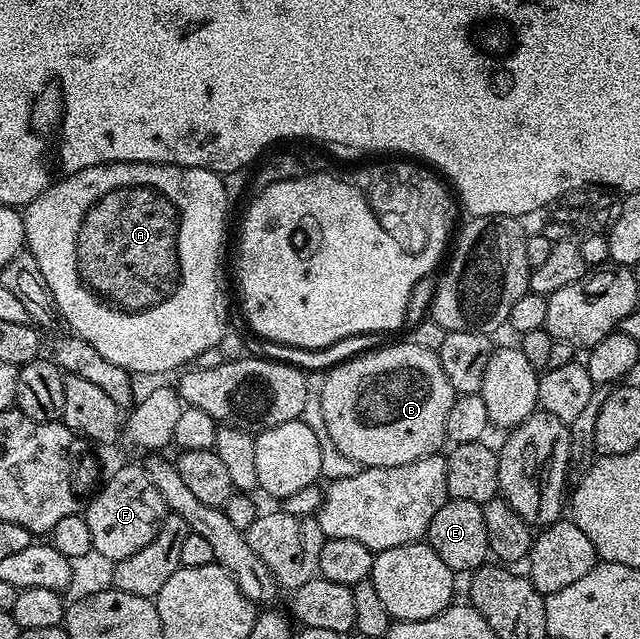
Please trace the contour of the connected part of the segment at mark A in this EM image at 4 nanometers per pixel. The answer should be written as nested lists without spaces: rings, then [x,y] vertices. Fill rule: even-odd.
[[[104,163],[58,179],[42,195],[25,204],[25,247],[38,262],[60,318],[69,322],[73,330],[70,332],[76,338],[90,343],[99,352],[99,357],[107,357],[111,365],[119,365],[119,369],[134,376],[161,375],[164,371],[192,364],[203,349],[211,349],[222,342],[225,335],[225,295],[221,292],[221,242],[225,239],[225,222],[229,219],[229,195],[221,179],[224,178],[218,172],[202,167],[176,167],[170,163]]]

